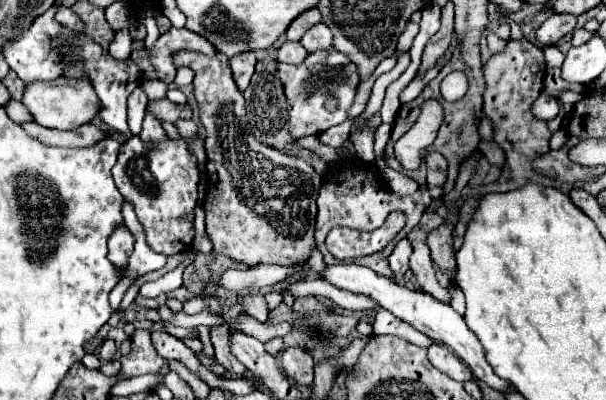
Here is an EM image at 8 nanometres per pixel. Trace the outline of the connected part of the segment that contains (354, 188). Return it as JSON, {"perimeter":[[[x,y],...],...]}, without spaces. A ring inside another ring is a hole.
{"perimeter":[[[341,158],[339,164],[333,166],[333,172],[329,172],[325,178],[323,178],[323,184],[321,184],[321,190],[319,190],[319,196],[317,196],[317,206],[319,206],[319,214],[317,214],[317,224],[315,224],[315,242],[317,242],[317,248],[319,252],[323,254],[325,262],[327,264],[340,263],[339,260],[333,258],[325,246],[325,238],[328,232],[333,226],[347,226],[347,228],[377,228],[385,222],[387,214],[393,212],[393,210],[405,210],[407,214],[407,224],[405,228],[397,234],[397,238],[391,240],[391,244],[387,244],[387,248],[383,248],[379,254],[373,254],[373,256],[365,256],[355,259],[354,262],[361,264],[361,266],[367,266],[371,270],[375,270],[379,276],[384,276],[393,280],[393,273],[389,270],[389,256],[395,248],[395,244],[407,236],[407,232],[411,228],[415,228],[421,220],[421,214],[429,208],[431,204],[431,196],[429,196],[429,190],[427,186],[419,186],[419,190],[413,194],[413,196],[399,196],[395,192],[389,190],[387,182],[379,176],[379,170],[371,164],[365,164],[357,158]]]}

